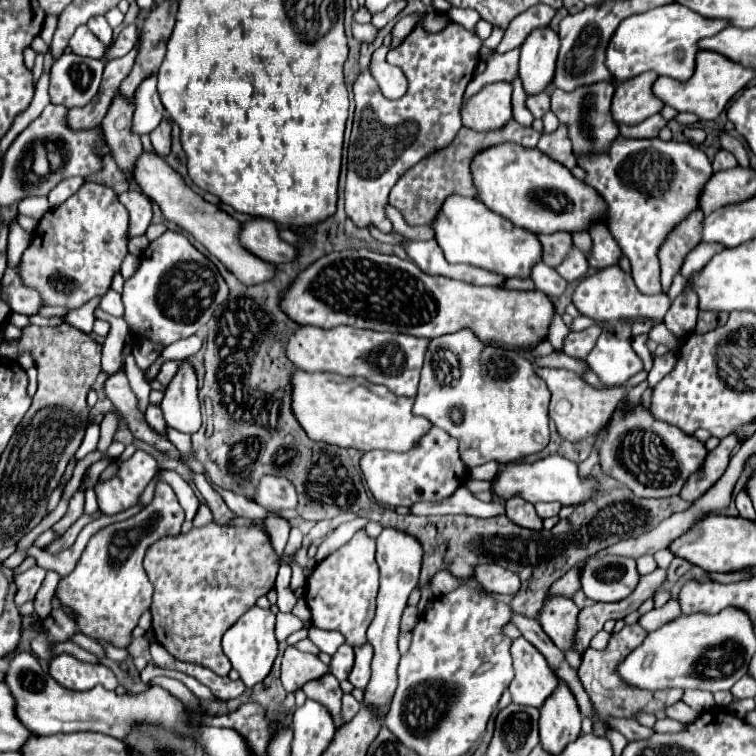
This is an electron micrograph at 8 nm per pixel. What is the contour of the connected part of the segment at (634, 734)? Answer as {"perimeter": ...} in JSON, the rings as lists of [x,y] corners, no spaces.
{"perimeter":[[[606,719],[612,729],[620,731],[628,741],[640,741],[648,739],[654,731],[650,727],[642,727],[636,719]]]}

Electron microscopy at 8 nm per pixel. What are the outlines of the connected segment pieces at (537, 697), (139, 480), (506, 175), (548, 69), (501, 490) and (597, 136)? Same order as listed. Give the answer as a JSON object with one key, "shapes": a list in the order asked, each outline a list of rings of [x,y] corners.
{"shapes":[[[[522,637],[512,643],[512,659],[516,669],[516,677],[510,683],[512,701],[540,709],[558,687],[558,677],[552,673],[542,653]]],[[[136,451],[126,461],[112,459],[110,463],[118,465],[116,475],[94,487],[102,515],[116,515],[136,505],[142,491],[158,471],[156,459],[146,451]]],[[[498,143],[478,151],[470,163],[470,171],[478,199],[516,227],[532,233],[572,233],[576,229],[588,229],[594,217],[606,219],[604,199],[592,187],[572,177],[564,165],[538,149],[526,149],[518,143]]],[[[550,27],[534,29],[520,47],[520,79],[528,95],[544,91],[556,67],[556,55],[560,49],[558,33]]],[[[552,455],[534,463],[508,463],[498,475],[492,479],[492,491],[508,501],[510,497],[522,497],[524,501],[530,503],[540,503],[540,501],[558,501],[562,505],[580,505],[588,499],[594,499],[598,495],[596,491],[596,479],[588,477],[586,481],[580,481],[576,465],[560,455]]],[[[594,83],[590,87],[578,87],[572,93],[554,89],[550,95],[550,109],[558,117],[560,123],[568,123],[568,135],[574,145],[574,153],[588,153],[588,151],[606,151],[612,141],[618,137],[618,125],[610,119],[610,101],[614,95],[612,83]]]]}

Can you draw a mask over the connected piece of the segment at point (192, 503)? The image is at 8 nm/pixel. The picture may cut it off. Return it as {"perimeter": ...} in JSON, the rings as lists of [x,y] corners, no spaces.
{"perimeter":[[[164,469],[160,475],[162,475],[160,477],[162,481],[166,481],[166,483],[172,485],[172,489],[176,491],[176,497],[178,497],[182,509],[186,511],[186,519],[192,521],[194,515],[196,515],[196,511],[198,511],[198,505],[200,505],[198,499],[196,499],[196,495],[194,495],[194,491],[192,491],[192,487],[178,473],[174,473],[174,471]]]}

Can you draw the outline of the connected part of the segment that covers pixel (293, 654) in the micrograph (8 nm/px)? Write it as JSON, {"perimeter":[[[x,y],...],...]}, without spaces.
{"perimeter":[[[288,647],[282,657],[282,685],[288,693],[296,693],[304,683],[320,679],[328,673],[328,667],[312,653],[302,653],[296,647]]]}

